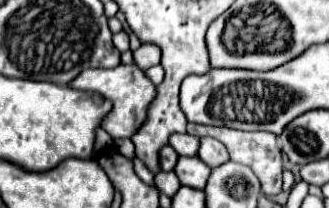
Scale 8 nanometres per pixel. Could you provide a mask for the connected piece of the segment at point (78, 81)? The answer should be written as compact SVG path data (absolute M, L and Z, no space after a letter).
M119 64L117 68L111 68L111 70L85 70L81 72L81 76L77 76L73 80L73 84L69 84L71 88L77 88L77 90L89 90L89 92L97 92L105 98L109 98L113 102L113 112L103 120L101 128L109 132L109 136L113 140L119 140L119 138L131 138L147 120L147 112L149 112L149 106L153 104L153 100L157 98L157 88L155 84L147 78L147 74L131 64L131 66L125 66L125 64Z

